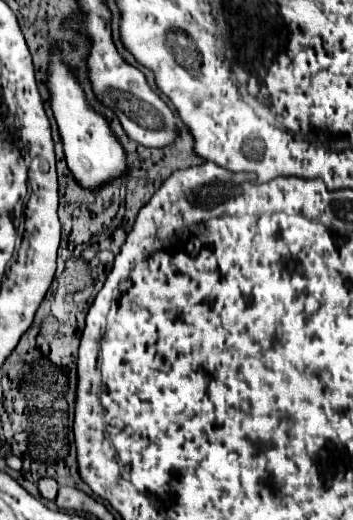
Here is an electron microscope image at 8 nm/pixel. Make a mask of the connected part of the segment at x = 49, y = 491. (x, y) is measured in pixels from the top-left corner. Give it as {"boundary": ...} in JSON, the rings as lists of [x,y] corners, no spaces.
{"boundary":[[[41,478],[39,480],[39,492],[41,492],[41,496],[43,498],[47,498],[47,500],[55,500],[55,496],[57,496],[57,482],[53,480],[53,478]]]}

